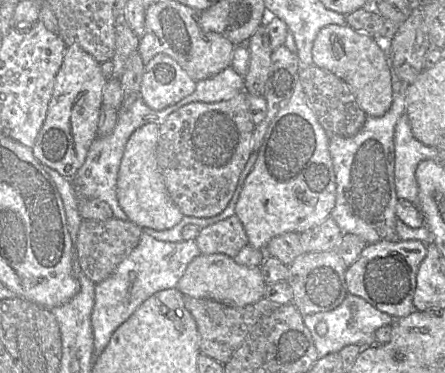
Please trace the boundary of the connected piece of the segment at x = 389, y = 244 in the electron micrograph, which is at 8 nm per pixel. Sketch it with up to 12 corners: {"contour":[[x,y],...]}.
{"contour":[[419,240],[367,244],[348,293],[400,319],[413,313]]}

